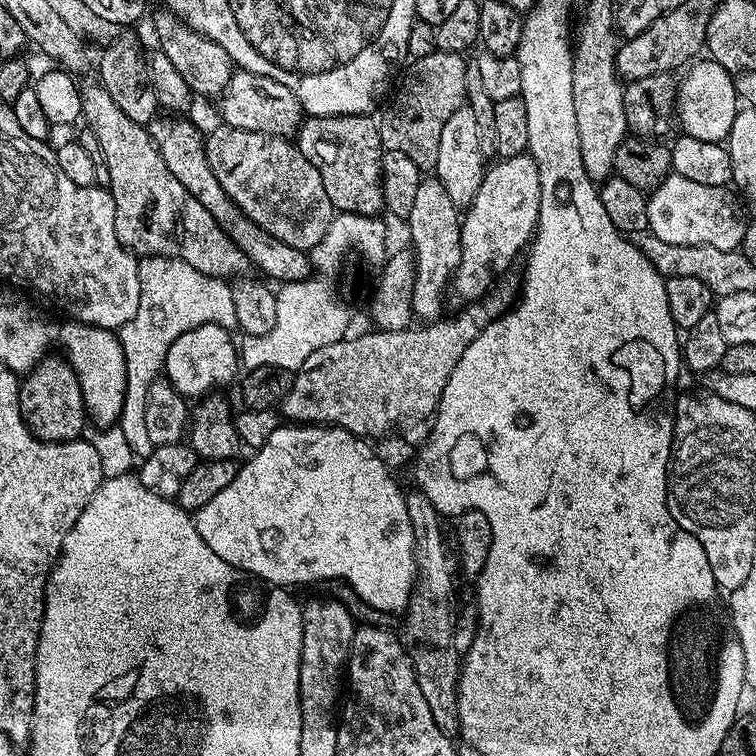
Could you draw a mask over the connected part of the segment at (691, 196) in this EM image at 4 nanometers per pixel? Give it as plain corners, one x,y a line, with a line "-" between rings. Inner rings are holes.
670,174
652,189
647,202
647,231
670,246
714,246
714,250
734,252
744,243
746,215
731,187
702,186
702,182

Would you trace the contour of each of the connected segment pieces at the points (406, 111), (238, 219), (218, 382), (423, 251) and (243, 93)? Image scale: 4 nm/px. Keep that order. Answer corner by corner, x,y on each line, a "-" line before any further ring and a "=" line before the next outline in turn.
435,50
421,60
413,59
392,100
392,105
384,112
384,117
379,117
380,142
385,149
398,154
406,154
410,162
414,162
421,170
435,169
438,162
438,142
442,139
442,130
446,126
450,114
454,110
465,107
466,92
466,68
468,60
458,52
441,52
=
160,114
146,126
150,138
154,142
154,146
158,146
158,154
162,154
162,162
166,162
166,167
170,170
170,174
174,174
174,178
178,178
178,182
182,182
182,186
186,186
186,190
190,190
190,194
194,194
194,198
198,198
198,202
202,202
202,206
206,206
206,210
210,210
210,218
214,218
214,222
218,222
218,226
222,226
222,230
232,239
234,246
238,246
238,250
242,250
242,254
248,259
249,265
259,275
267,276
269,281
272,282
308,278
310,276
309,257
301,249
294,246
286,246
286,242
278,242
269,232
264,232
257,228
225,196
224,191
218,186
218,182
210,170
210,162
204,153
205,133
203,131
200,133
198,125
191,124
190,121
184,119
188,118
181,118
176,114
=
203,325
176,341
164,363
164,372
170,377
180,395
196,400
209,395
218,386
226,385
240,368
240,359
233,335
215,325
=
435,178
421,179
418,194
414,198
414,206
406,218
408,236
412,239
411,254
416,262
416,279
435,280
441,282
456,272
460,261
460,226
461,213
454,202
450,202
450,194
=
233,71
218,104
220,116
224,119
221,121
229,128
292,138
297,135
302,123
302,109
290,86
282,86
282,82
274,82
274,78
266,78
262,74

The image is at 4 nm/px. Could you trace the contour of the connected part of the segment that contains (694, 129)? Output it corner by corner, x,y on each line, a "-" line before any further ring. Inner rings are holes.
704,58
693,63
684,74
684,80
682,76
676,93
676,115
683,135
715,144
727,141
738,111
733,73
727,72
718,61

